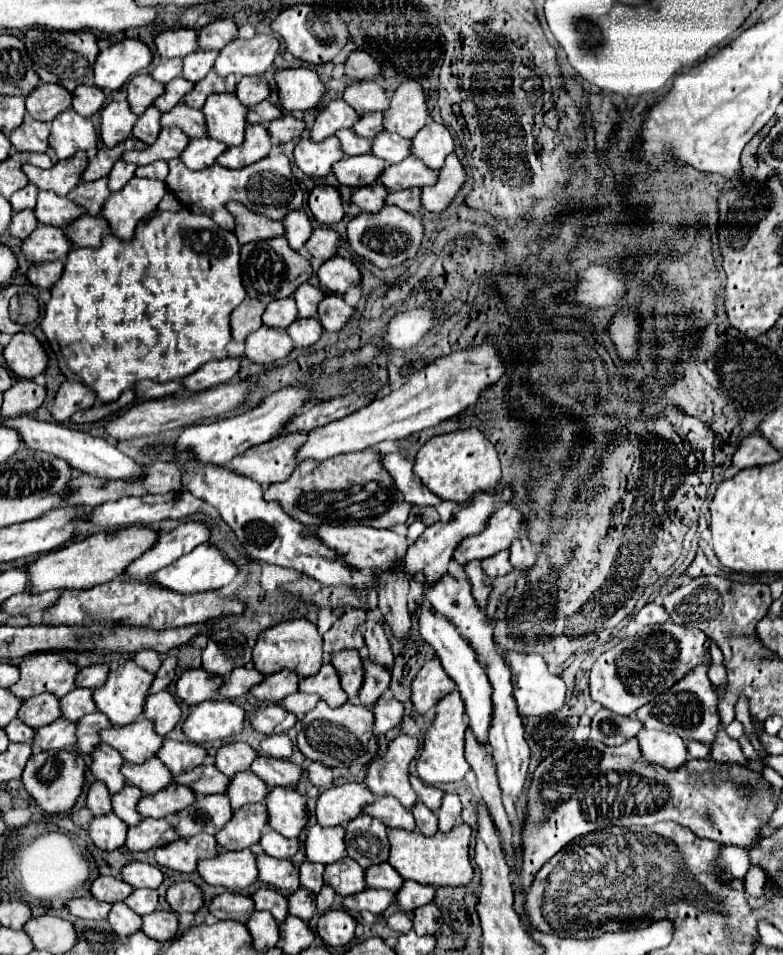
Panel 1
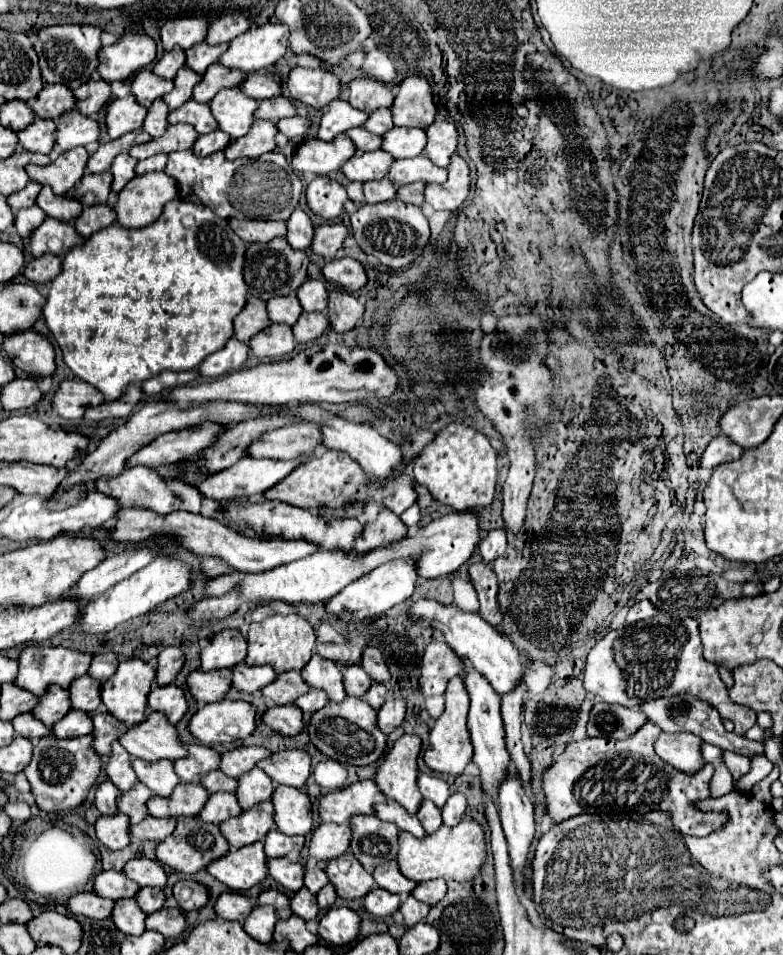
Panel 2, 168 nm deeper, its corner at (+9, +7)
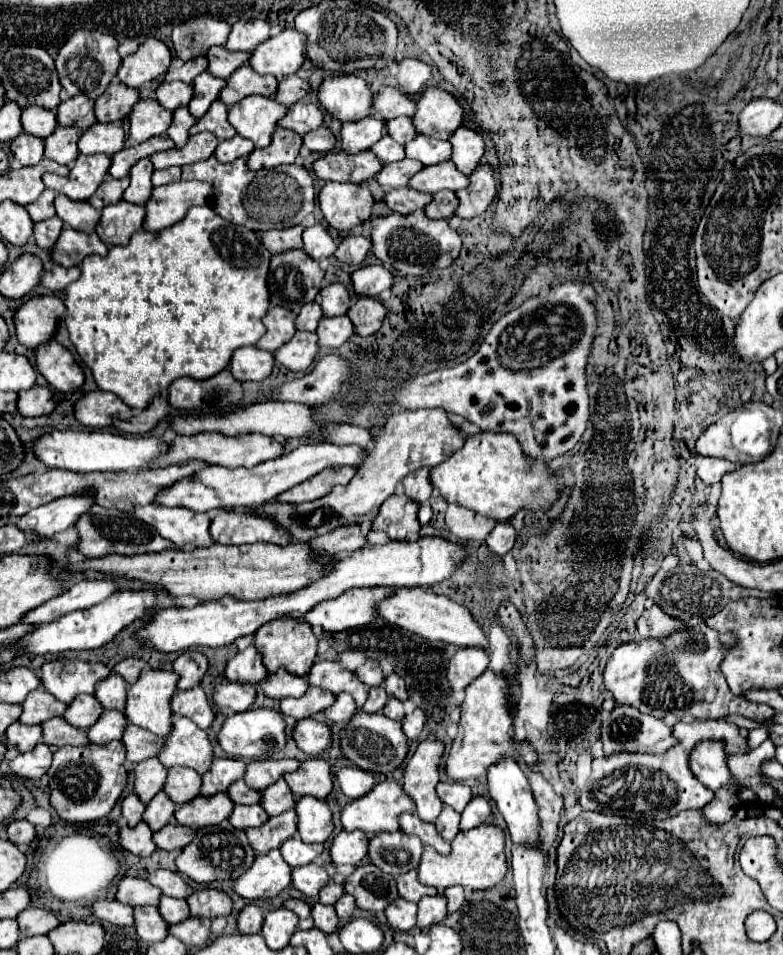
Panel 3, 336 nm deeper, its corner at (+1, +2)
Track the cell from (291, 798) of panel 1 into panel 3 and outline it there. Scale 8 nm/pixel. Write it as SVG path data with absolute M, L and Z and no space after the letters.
M302 797L296 803L298 813L298 835L304 843L324 843L332 831L332 811L322 799Z

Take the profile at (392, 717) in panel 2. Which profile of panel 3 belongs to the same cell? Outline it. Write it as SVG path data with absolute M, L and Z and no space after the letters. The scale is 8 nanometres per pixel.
M414 709L412 713L408 713L402 721L402 729L406 733L408 739L416 739L422 729L424 729L424 723L426 723L426 713L422 709Z

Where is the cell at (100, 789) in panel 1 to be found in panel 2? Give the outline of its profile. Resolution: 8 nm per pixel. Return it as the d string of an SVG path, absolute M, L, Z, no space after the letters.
M110 780L98 784L96 788L96 798L94 798L94 806L102 812L102 814L116 814L116 798L120 796L120 790L112 786Z

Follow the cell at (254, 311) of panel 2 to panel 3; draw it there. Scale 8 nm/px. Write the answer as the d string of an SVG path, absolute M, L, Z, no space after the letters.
M272 307L268 311L268 315L264 317L264 325L266 325L266 335L256 343L256 347L266 349L266 351L276 351L280 349L284 343L288 343L288 339L292 339L292 335L296 333L296 325L294 325L296 313L284 307Z

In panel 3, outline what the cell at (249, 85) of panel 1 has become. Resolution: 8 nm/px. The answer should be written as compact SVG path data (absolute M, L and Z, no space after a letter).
M288 75L286 79L280 81L278 85L278 95L276 101L282 105L294 105L296 101L308 97L312 93L312 87L308 83L308 79L302 79L298 75Z

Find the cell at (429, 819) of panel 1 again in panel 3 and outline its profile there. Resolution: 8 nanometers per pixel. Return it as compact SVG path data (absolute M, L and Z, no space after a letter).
M444 807L436 821L436 829L450 843L454 839L454 835L460 831L460 813L452 811L452 807Z

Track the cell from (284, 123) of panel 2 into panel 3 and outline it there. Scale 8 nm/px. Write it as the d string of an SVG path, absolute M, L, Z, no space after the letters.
M322 125L318 131L310 131L308 135L304 135L304 145L316 153L330 153L336 149L336 137L326 125Z

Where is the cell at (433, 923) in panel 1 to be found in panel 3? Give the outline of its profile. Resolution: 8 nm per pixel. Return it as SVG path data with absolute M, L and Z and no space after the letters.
M434 895L434 897L424 897L418 903L418 923L416 927L432 927L436 923L442 923L442 919L448 915L446 909L446 899L444 895Z

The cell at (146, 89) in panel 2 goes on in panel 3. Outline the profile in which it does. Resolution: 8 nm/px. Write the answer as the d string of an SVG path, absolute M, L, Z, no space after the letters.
M172 81L172 83L162 83L154 97L170 111L178 109L178 107L186 107L190 103L194 95L194 89L192 85L186 85L186 83L180 83L180 81Z

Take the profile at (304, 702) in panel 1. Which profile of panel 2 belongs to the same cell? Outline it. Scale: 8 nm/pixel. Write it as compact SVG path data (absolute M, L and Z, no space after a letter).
M312 688L308 694L300 696L294 704L298 704L298 706L300 706L300 710L304 712L304 716L310 716L312 712L316 712L316 710L324 708L328 702L330 702L330 700L328 700L328 696L326 696L326 692L324 692L324 690Z

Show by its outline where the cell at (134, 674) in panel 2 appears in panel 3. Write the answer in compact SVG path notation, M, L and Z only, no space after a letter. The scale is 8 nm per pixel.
M142 671L140 679L128 689L126 717L130 723L166 737L172 731L170 701L178 691L178 675L170 671Z

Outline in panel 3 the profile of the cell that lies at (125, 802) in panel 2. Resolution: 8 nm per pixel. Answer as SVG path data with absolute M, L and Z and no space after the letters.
M160 791L146 805L144 821L150 825L152 831L160 831L160 827L168 825L174 819L174 811L176 811L176 803L172 803L172 799L168 799L168 795L164 791Z

